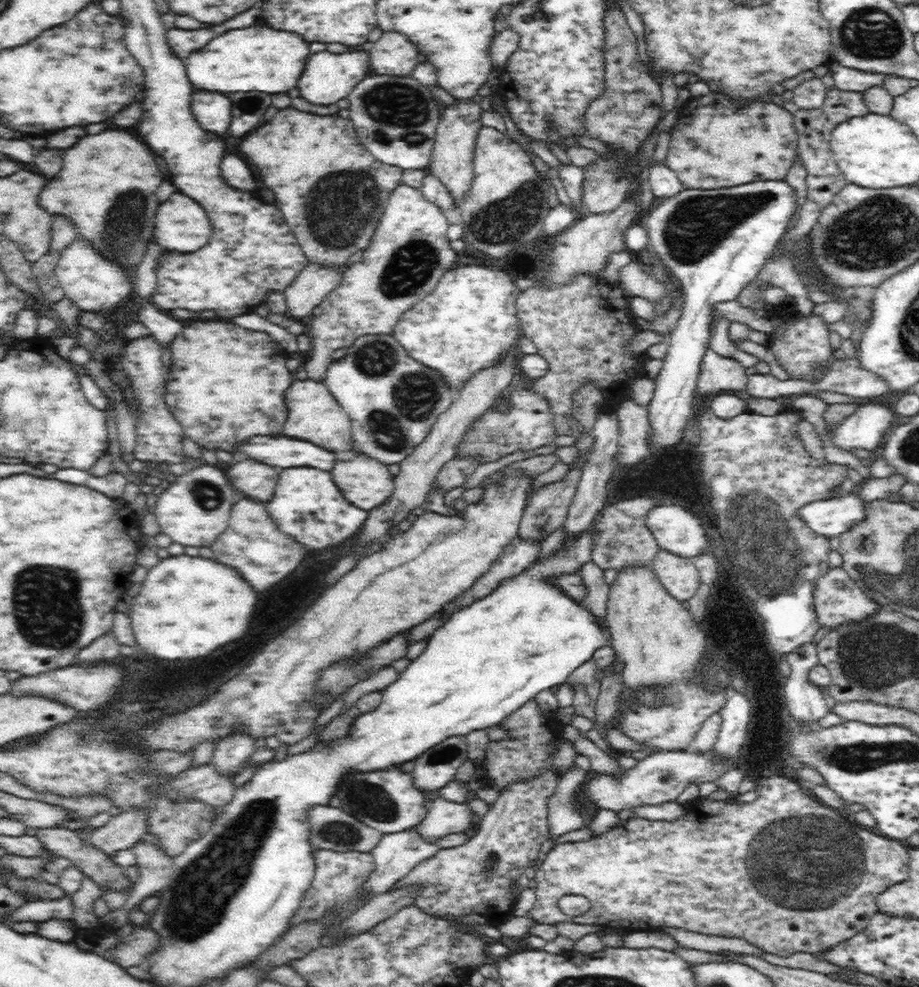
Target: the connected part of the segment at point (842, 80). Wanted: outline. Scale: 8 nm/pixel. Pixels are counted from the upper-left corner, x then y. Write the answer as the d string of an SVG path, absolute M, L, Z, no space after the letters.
M837 63L831 65L830 71L832 77L834 77L834 87L836 89L859 93L872 88L872 86L882 86L888 78L886 73L864 72Z

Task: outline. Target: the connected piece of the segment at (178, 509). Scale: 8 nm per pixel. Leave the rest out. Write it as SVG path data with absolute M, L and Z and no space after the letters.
M200 466L181 476L159 476L154 480L158 491L152 513L160 532L184 547L210 546L228 528L228 512L232 510L232 504L244 498L244 494L230 486L224 472L212 466Z

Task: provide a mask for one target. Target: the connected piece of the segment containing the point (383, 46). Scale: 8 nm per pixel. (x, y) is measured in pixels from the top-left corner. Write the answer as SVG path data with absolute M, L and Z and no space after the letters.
M396 32L382 33L381 37L374 42L369 50L369 66L376 74L386 74L388 76L404 77L411 76L413 70L420 64L416 59L419 51L416 45L413 45L404 34Z

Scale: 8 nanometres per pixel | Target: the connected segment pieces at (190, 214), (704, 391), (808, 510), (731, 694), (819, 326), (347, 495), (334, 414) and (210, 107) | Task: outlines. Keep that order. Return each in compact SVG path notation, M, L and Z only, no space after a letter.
M172 194L156 214L156 242L162 250L182 254L204 248L212 234L206 214L193 198Z
M709 346L701 357L700 374L694 392L696 400L722 395L728 390L745 390L749 371L738 360L720 356Z
M853 491L838 498L804 505L797 510L797 514L812 532L829 539L840 537L852 526L862 522L867 504Z
M731 685L724 692L727 692L728 699L719 711L723 722L716 740L715 754L719 758L736 758L748 734L751 704L746 695L735 691Z
M802 316L796 318L790 324L780 324L776 336L770 338L768 348L772 350L772 354L776 356L776 360L780 362L780 366L790 374L790 378L794 380L810 380L816 378L814 368L826 368L830 366L830 358L833 358L832 343L830 342L830 330L826 321L820 316Z
M364 454L340 462L330 474L345 500L365 511L379 508L394 492L394 477L386 465Z
M295 378L294 384L286 390L286 408L288 408L288 420L284 426L286 436L316 442L316 446L324 446L326 450L336 452L352 450L351 421L348 413L328 391L324 382Z
M194 91L191 106L194 118L204 130L214 134L224 134L229 130L232 102L226 96Z

